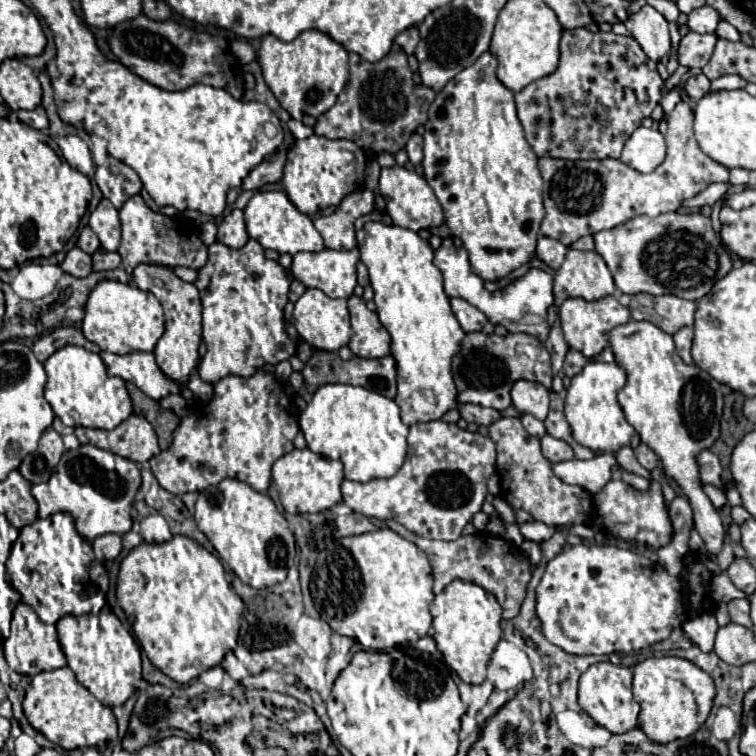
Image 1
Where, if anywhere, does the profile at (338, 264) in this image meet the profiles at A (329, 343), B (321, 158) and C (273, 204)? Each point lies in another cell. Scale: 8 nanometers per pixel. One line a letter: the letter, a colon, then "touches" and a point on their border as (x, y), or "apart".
A: touches (326, 293)
B: apart
C: touches (308, 251)

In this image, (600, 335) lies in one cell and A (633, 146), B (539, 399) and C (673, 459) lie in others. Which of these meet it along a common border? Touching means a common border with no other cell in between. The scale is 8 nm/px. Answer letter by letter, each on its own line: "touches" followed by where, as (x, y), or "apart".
A: apart
B: apart
C: touches (614, 327)

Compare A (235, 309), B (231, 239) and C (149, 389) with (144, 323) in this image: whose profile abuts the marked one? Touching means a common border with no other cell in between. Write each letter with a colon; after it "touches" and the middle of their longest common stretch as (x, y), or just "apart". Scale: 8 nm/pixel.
A: apart
B: apart
C: touches (125, 353)

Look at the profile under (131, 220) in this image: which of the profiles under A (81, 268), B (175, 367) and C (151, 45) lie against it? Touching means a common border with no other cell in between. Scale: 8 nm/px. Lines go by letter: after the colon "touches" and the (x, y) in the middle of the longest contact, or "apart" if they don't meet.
A: apart
B: touches (152, 264)
C: apart

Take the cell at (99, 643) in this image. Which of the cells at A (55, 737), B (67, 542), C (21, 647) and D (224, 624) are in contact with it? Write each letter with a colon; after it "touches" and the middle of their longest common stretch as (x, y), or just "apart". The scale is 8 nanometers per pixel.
A: touches (87, 689)
B: touches (72, 615)
C: touches (61, 646)
D: touches (134, 638)

